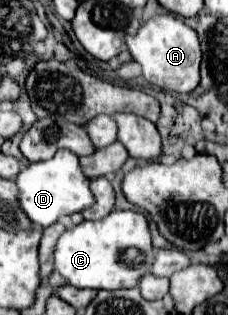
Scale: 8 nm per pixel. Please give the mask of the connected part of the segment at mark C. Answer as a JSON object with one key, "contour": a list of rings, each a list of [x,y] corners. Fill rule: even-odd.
{"contour":[[[111,211],[105,219],[83,221],[67,229],[55,249],[55,269],[73,287],[123,289],[137,287],[139,279],[151,271],[155,261],[149,223],[139,211]],[[139,249],[139,251],[127,251]]]}

